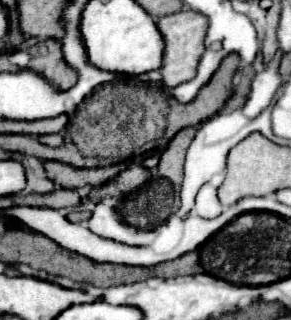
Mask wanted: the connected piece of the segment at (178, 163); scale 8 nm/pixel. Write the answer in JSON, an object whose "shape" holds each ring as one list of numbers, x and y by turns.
{"shape":[[182,130,170,140,170,144,166,146,162,158,160,158,160,164,158,164,158,174,168,178,174,188,178,190,180,184,182,184,182,176,184,176,184,158,186,158,186,150,192,142,192,138,182,138,182,136,188,136,184,134]]}

